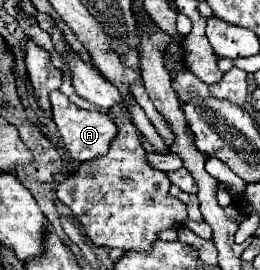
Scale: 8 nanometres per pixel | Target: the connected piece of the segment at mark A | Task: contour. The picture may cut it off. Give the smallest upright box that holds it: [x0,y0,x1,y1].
[49,90,117,162]

